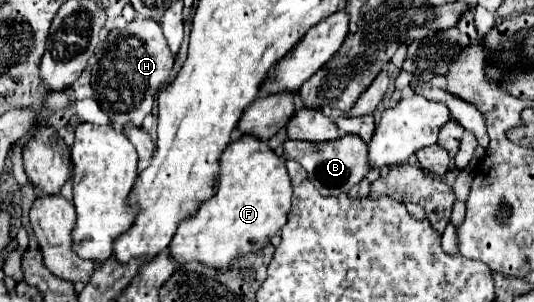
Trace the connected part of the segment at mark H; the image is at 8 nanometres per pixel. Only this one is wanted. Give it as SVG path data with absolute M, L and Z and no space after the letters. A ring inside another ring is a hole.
M133 19L123 29L113 29L95 53L95 65L91 69L91 87L95 93L95 101L107 113L111 123L115 125L133 123L141 127L143 117L153 111L155 97L167 83L171 69L173 69L173 55L171 55L171 49L167 47L167 41L163 39L159 21L157 19Z

